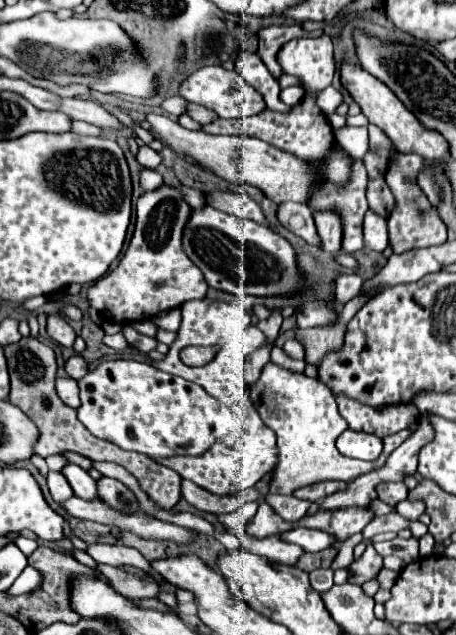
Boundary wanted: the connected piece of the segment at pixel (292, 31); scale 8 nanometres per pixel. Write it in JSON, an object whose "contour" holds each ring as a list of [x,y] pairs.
{"contour":[[[271,25],[259,31],[259,57],[263,57],[263,63],[267,65],[267,69],[273,73],[273,77],[278,79],[283,71],[275,68],[277,63],[277,51],[291,39],[299,39],[305,37],[307,33],[301,29],[301,25]]]}

